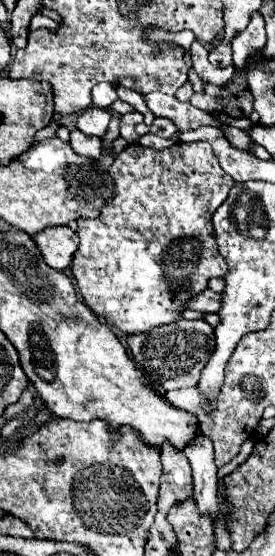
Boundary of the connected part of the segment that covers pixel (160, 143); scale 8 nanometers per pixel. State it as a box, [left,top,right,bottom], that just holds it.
[139,133,179,149]

